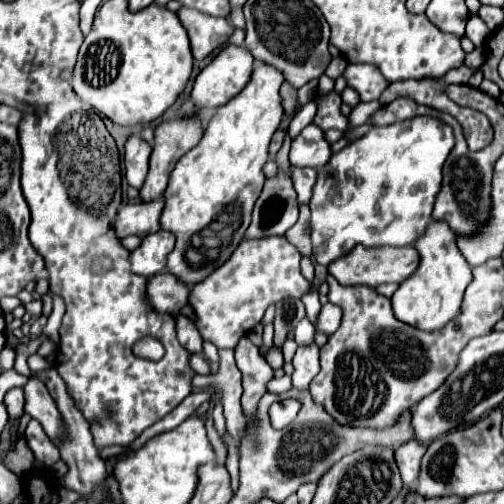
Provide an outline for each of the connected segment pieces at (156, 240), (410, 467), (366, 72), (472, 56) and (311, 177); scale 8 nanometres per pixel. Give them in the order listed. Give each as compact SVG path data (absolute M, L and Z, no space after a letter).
M159 230L143 238L143 242L131 252L129 262L135 274L145 278L159 274L165 268L165 258L175 246L175 236L171 232Z
M409 440L395 450L395 458L397 458L405 486L413 486L413 482L417 480L419 468L421 468L421 458L423 458L425 450L427 450L427 446L417 440Z
M349 64L343 76L347 78L347 86L355 88L363 102L377 100L389 86L389 82L385 82L381 72L373 64Z
M476 47L473 52L467 53L467 58L465 58L465 66L469 68L477 68L481 66L485 60L485 51L482 47Z
M291 166L289 170L291 170L291 180L299 196L299 202L307 204L311 198L311 188L313 188L317 172L313 168L299 168L299 166Z

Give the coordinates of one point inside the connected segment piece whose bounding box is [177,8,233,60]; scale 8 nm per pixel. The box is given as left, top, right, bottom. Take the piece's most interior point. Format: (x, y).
(206, 33)

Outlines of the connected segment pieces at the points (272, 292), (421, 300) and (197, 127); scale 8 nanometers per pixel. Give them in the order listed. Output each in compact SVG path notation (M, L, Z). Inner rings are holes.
M285 234L257 240L245 238L225 266L219 266L205 282L199 282L189 292L189 306L195 312L195 326L203 340L213 342L217 348L235 350L239 340L261 322L271 304L283 298L301 300L309 294L313 284L305 280L299 264L301 254Z
M429 220L425 232L413 242L413 246L419 252L421 260L415 274L401 282L397 292L393 294L393 312L395 318L409 326L417 326L421 330L439 330L457 316L463 292L471 282L471 268L465 258L461 258L461 252L455 244L455 234L447 222Z
M193 116L193 118L185 118L185 120L179 120L179 118L173 118L173 120L167 120L167 122L161 122L157 128L155 128L155 144L153 144L153 154L151 154L151 162L149 162L149 174L145 178L145 186L139 188L139 198L141 202L153 202L157 198L161 198L161 194L165 192L167 188L167 180L169 180L169 174L171 170L175 168L177 160L189 152L193 146L199 144L201 136L203 136L203 124L199 120L199 116Z

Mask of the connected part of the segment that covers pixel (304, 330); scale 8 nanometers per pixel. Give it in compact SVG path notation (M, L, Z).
M305 318L295 327L294 339L299 346L309 344L309 342L313 342L313 334L315 334L315 330L313 330L311 322Z

